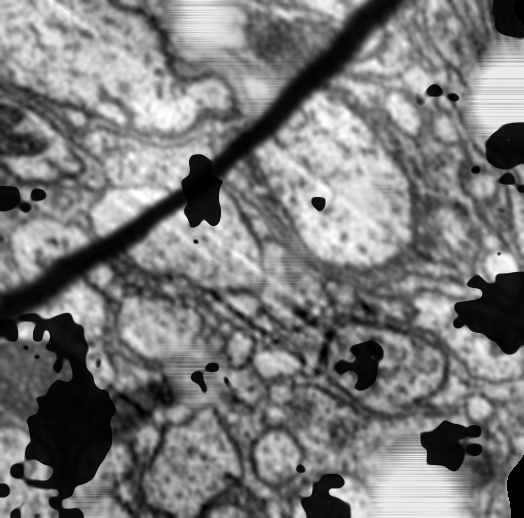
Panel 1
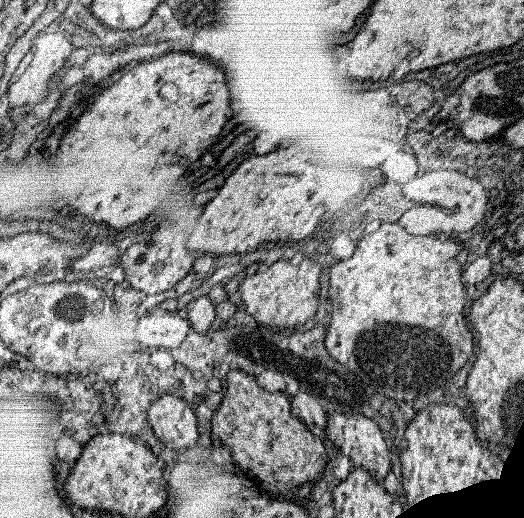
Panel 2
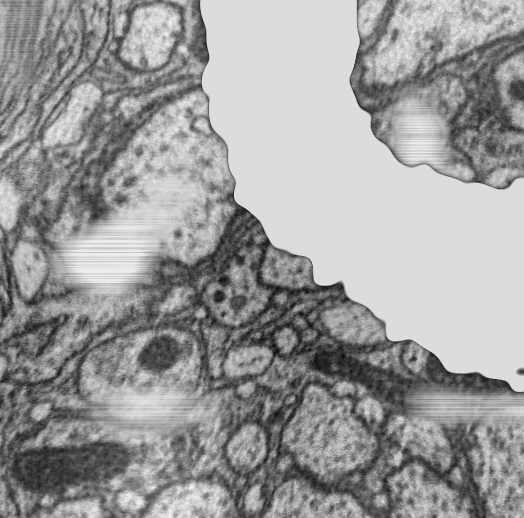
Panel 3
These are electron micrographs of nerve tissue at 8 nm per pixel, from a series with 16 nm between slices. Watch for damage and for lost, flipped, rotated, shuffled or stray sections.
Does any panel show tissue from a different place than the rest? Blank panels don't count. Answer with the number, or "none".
none

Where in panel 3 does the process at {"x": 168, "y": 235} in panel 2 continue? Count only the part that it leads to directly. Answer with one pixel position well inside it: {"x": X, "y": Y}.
{"x": 239, "y": 296}

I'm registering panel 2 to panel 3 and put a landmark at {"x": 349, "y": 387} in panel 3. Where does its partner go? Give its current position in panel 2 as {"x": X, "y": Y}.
{"x": 278, "y": 379}

